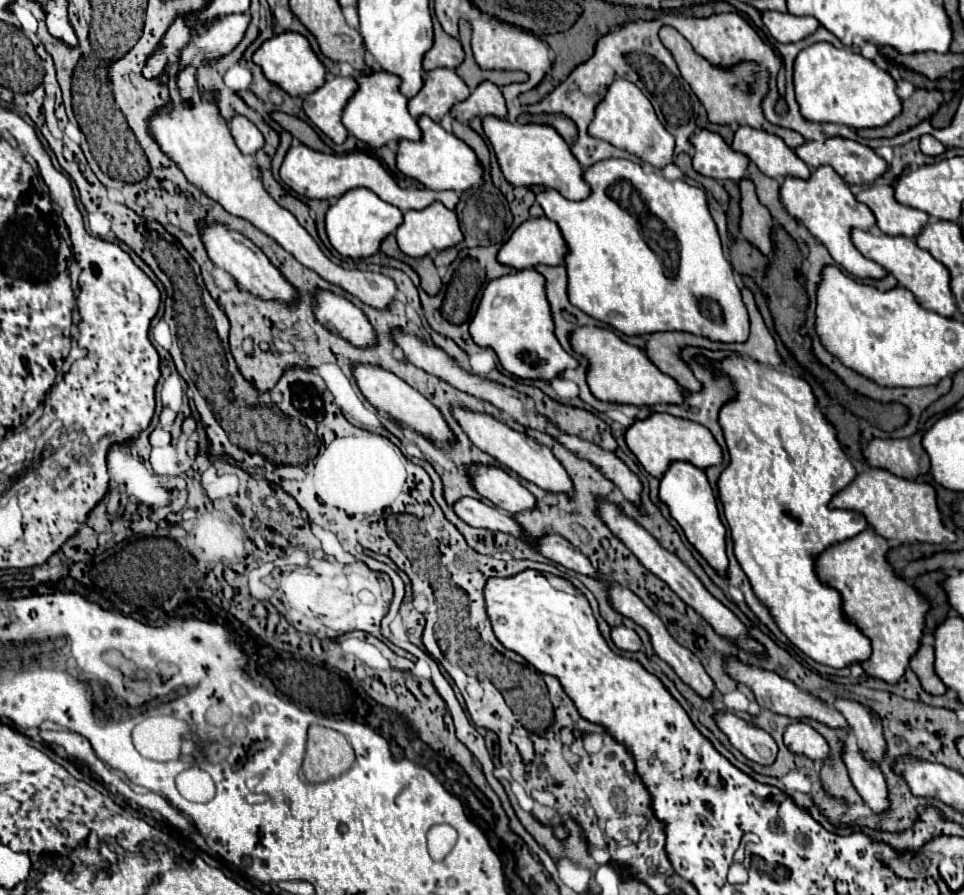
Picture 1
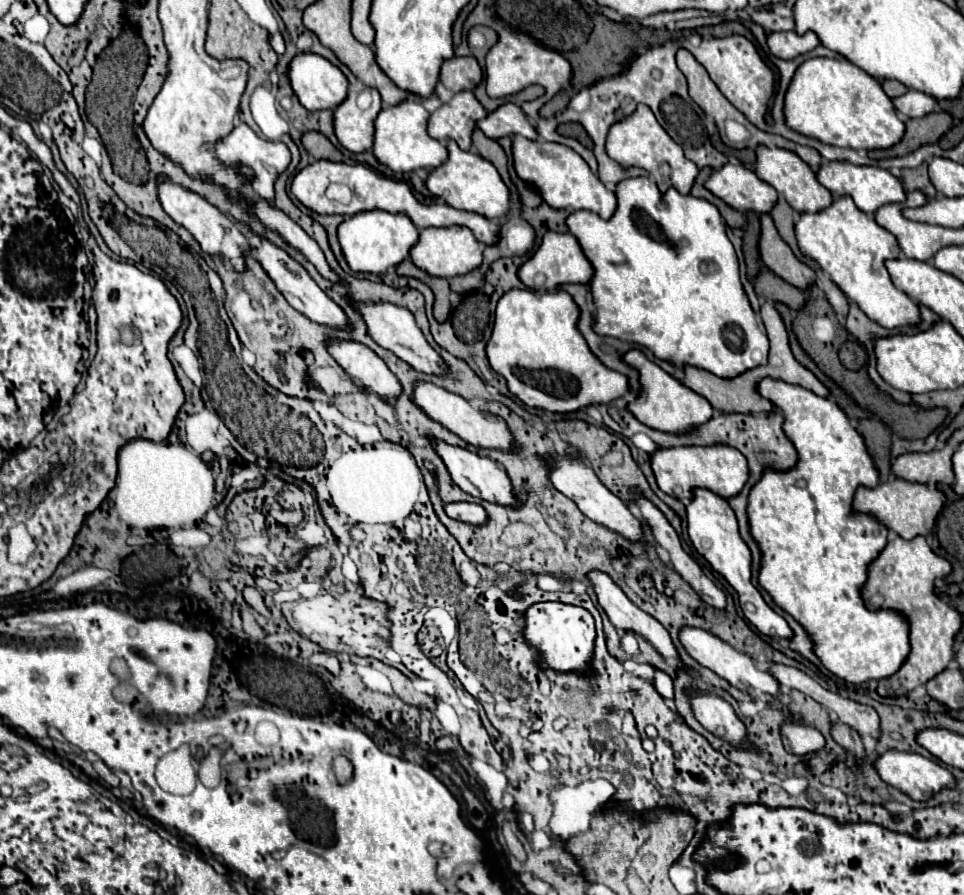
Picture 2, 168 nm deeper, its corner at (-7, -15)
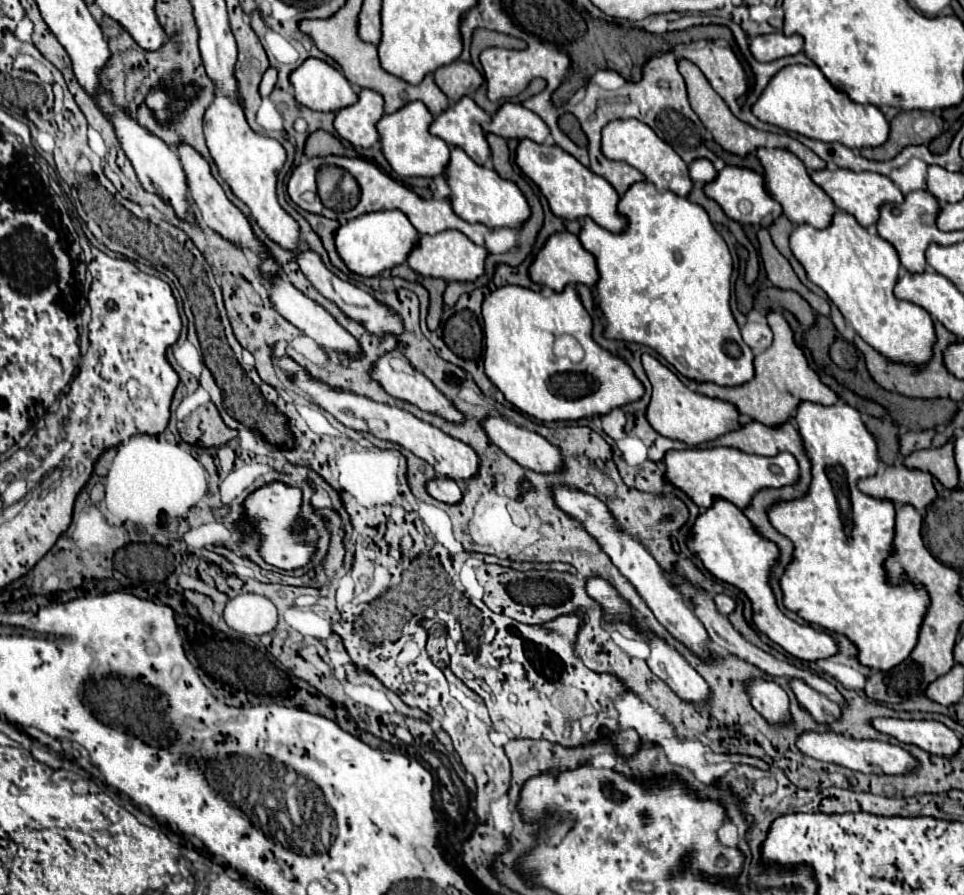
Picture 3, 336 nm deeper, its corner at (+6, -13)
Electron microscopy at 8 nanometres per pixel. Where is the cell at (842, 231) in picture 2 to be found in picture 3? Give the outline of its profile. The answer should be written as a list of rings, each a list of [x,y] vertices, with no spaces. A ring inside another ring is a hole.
[[[835,210],[827,228],[817,230],[799,224],[789,236],[793,256],[801,262],[807,278],[825,290],[853,330],[877,352],[901,362],[927,362],[935,342],[933,320],[917,304],[897,300],[893,286],[899,278],[899,256],[879,234],[863,228],[851,214]]]

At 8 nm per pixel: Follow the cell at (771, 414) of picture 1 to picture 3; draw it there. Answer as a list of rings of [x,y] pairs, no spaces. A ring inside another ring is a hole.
[[[799,402],[795,410],[795,422],[805,454],[811,460],[811,484],[805,496],[797,500],[779,500],[767,508],[767,518],[771,526],[779,534],[789,538],[793,544],[791,562],[783,568],[779,580],[779,588],[783,592],[783,604],[787,610],[797,612],[805,622],[847,636],[857,648],[857,660],[861,666],[887,672],[897,664],[901,664],[915,648],[919,622],[923,622],[929,598],[923,588],[911,582],[891,586],[885,580],[883,562],[893,542],[895,506],[893,502],[869,498],[857,490],[857,480],[873,476],[875,470],[879,468],[877,444],[873,436],[867,432],[865,424],[861,422],[861,414],[845,402],[837,402],[833,406]],[[843,496],[847,496],[851,504],[847,518],[841,514],[839,506],[839,500]]]

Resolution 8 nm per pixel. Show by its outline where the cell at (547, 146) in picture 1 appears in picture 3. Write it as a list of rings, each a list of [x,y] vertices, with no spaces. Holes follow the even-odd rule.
[[[523,138],[523,140],[519,140],[517,152],[515,152],[515,164],[523,170],[523,174],[527,178],[531,178],[541,188],[541,192],[547,198],[549,208],[555,216],[569,218],[569,220],[589,216],[605,230],[611,230],[611,232],[625,230],[627,222],[623,216],[617,214],[619,194],[615,192],[615,188],[605,178],[593,174],[577,158],[573,158],[559,146],[537,144],[537,142]]]

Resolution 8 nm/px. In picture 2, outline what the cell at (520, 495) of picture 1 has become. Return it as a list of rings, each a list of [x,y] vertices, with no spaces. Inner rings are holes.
[[[430,438],[432,442],[432,448],[436,450],[436,454],[442,458],[442,462],[446,464],[452,480],[468,494],[476,496],[476,498],[482,498],[482,500],[488,500],[488,502],[496,502],[496,504],[502,504],[502,506],[514,506],[514,504],[524,504],[524,494],[520,496],[514,496],[512,494],[512,484],[510,484],[510,478],[506,474],[506,470],[490,460],[490,458],[484,458],[472,450],[466,450],[466,448],[460,448],[460,446],[452,446],[452,444],[446,444],[438,438]]]

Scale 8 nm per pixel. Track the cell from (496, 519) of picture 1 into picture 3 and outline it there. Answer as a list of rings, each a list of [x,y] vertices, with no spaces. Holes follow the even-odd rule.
[[[435,478],[427,484],[427,492],[439,500],[439,502],[445,502],[445,504],[459,504],[463,500],[463,494],[459,490],[459,486],[453,482],[453,480],[447,480],[447,478]]]

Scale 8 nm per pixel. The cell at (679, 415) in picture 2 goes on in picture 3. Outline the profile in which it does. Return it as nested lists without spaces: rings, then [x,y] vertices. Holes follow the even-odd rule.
[[[649,354],[641,356],[641,364],[653,388],[651,402],[645,410],[645,418],[653,426],[653,430],[657,430],[661,436],[681,440],[689,446],[697,446],[697,444],[715,440],[727,430],[739,428],[739,412],[733,404],[717,400],[717,398],[713,400],[699,392],[689,390],[667,366],[663,366],[659,360],[655,360]]]

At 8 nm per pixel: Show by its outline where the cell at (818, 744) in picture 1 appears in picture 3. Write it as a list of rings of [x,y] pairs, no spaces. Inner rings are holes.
[[[751,680],[747,688],[751,696],[753,708],[771,724],[791,724],[791,712],[789,712],[789,698],[781,686],[775,682],[765,680]]]

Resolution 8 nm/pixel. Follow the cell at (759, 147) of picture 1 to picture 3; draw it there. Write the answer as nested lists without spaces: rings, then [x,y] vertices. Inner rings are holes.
[[[759,148],[757,158],[765,170],[763,178],[765,178],[765,186],[767,186],[769,194],[781,204],[783,214],[787,218],[791,218],[793,226],[805,224],[805,222],[811,224],[813,228],[829,226],[831,214],[835,212],[835,204],[819,186],[815,186],[815,182],[811,182],[803,162],[795,154],[791,154],[789,150],[783,150],[783,148]]]

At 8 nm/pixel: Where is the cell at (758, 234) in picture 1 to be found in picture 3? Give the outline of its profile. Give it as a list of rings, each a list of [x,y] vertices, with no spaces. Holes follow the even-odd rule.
[[[759,228],[757,238],[759,238],[761,260],[763,260],[763,266],[765,266],[765,272],[767,272],[767,278],[771,280],[771,284],[777,288],[783,288],[783,290],[795,290],[811,304],[811,308],[815,312],[829,316],[829,304],[823,298],[819,298],[817,294],[813,294],[805,284],[801,284],[801,280],[793,272],[791,264],[787,262],[787,258],[781,256],[779,250],[775,250],[767,228]]]

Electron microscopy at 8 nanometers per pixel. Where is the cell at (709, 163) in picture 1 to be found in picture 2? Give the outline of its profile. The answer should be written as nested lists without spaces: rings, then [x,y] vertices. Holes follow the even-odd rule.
[[[742,164],[722,166],[708,178],[706,188],[740,212],[768,214],[778,200],[778,192]]]

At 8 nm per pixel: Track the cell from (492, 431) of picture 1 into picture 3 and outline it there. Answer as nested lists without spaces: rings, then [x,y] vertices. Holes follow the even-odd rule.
[[[391,350],[391,352],[387,352],[385,356],[381,356],[381,358],[377,360],[377,364],[375,364],[371,376],[373,376],[373,378],[383,386],[383,390],[385,390],[389,396],[393,396],[393,398],[405,400],[405,402],[417,406],[419,410],[429,412],[429,414],[435,414],[435,416],[439,416],[439,418],[443,418],[443,420],[447,420],[447,422],[451,422],[451,424],[463,424],[463,422],[465,422],[463,412],[459,412],[459,410],[453,406],[453,402],[451,402],[445,394],[441,394],[421,372],[417,372],[417,370],[411,366],[411,362],[409,362],[401,352],[397,352],[397,350]]]

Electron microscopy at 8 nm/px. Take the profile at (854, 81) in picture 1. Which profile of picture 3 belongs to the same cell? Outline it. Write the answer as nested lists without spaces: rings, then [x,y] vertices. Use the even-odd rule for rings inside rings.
[[[793,64],[779,70],[755,102],[753,114],[783,130],[821,142],[839,142],[847,148],[875,148],[889,136],[889,122],[877,106],[853,102],[843,90],[837,90],[815,64]]]

